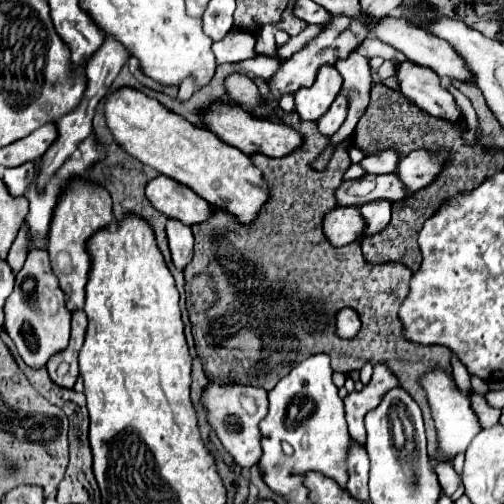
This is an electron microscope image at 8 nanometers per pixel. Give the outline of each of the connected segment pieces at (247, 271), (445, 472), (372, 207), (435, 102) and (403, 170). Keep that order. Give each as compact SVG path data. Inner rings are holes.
M275 107L273 115L277 121L299 131L303 135L303 145L279 159L267 157L263 153L251 155L253 165L263 173L265 179L269 179L269 195L271 195L267 203L261 207L255 223L247 223L247 225L239 223L235 215L231 215L227 209L211 207L209 219L205 223L197 223L191 227L195 235L195 255L193 261L185 267L185 279L191 279L201 271L207 271L209 275L213 275L215 289L219 295L219 301L215 301L211 309L203 313L191 311L189 315L193 325L195 351L203 363L203 371L211 381L231 379L263 389L273 389L283 375L287 375L295 365L299 365L303 359L307 359L313 353L331 355L333 371L341 371L341 373L351 373L355 369L361 369L367 361L373 363L387 361L389 367L395 371L395 375L399 375L401 387L411 391L411 395L415 395L415 401L421 405L425 427L427 427L429 455L437 457L435 427L431 423L427 399L423 395L423 389L419 387L419 375L423 375L423 371L427 371L429 367L449 369L451 351L443 345L413 343L403 333L403 325L397 315L397 309L403 305L405 297L409 295L409 281L413 273L403 263L371 265L369 261L365 261L359 243L333 247L321 231L323 215L337 205L333 195L335 187L339 187L345 169L351 165L349 145L353 143L353 139L347 137L339 145L335 145L333 157L329 159L327 167L323 171L317 171L313 169L313 161L317 161L317 157L327 149L331 137L319 135L317 121L303 121L297 115L297 111L285 113L281 107ZM345 305L359 311L363 323L359 335L349 341L339 339L335 335L335 321L333 321L335 313Z
M439 465L437 475L439 475L439 483L447 495L453 495L459 489L461 475L455 471L453 465Z
M371 201L371 203L365 203L361 207L361 215L367 223L365 227L365 235L375 235L379 233L381 229L387 227L389 219L391 219L391 203L389 201Z
M395 61L393 65L395 65L393 77L399 81L401 93L409 101L419 105L423 111L435 117L443 117L447 121L455 121L463 115L453 95L441 89L439 75L435 75L435 71L411 61Z
M411 151L407 157L399 161L397 177L403 179L405 189L417 191L433 181L433 177L441 171L447 155L433 155L429 151Z

